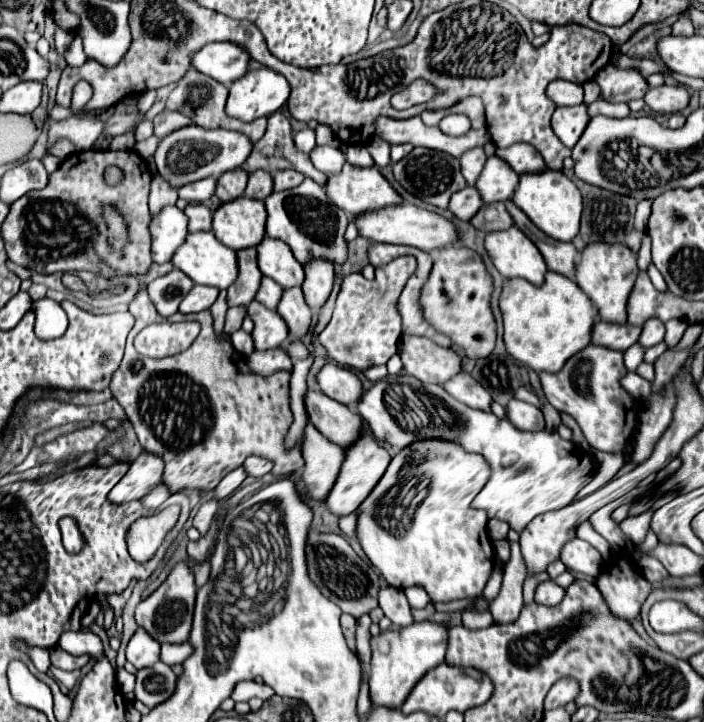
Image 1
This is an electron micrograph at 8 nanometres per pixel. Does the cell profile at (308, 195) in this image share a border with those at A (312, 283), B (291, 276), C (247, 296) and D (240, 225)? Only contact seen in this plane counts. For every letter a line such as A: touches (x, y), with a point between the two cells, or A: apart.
A: touches (320, 258)
B: touches (287, 245)
C: apart
D: touches (266, 217)

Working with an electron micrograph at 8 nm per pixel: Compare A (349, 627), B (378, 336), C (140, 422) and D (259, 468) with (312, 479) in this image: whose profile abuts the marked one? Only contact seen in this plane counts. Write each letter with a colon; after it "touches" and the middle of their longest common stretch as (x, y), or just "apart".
A: apart
B: apart
C: touches (303, 458)
D: apart

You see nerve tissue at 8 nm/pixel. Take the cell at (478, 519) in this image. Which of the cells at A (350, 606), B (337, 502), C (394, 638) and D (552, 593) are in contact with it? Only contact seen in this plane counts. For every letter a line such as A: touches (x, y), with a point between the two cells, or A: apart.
A: touches (372, 565)
B: touches (374, 487)
C: apart
D: apart

